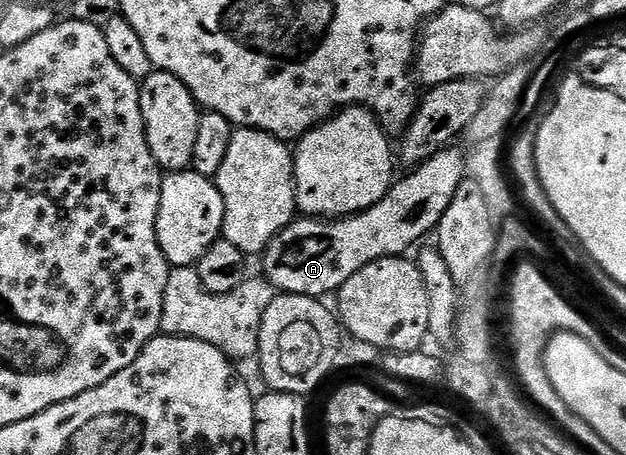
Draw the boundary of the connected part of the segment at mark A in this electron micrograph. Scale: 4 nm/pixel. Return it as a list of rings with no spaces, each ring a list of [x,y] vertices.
[[[447,147],[413,168],[404,179],[399,178],[386,197],[368,211],[337,220],[293,220],[265,249],[263,278],[277,292],[289,295],[320,299],[337,292],[366,264],[403,256],[426,233],[431,234],[466,176],[465,154],[458,147]]]

